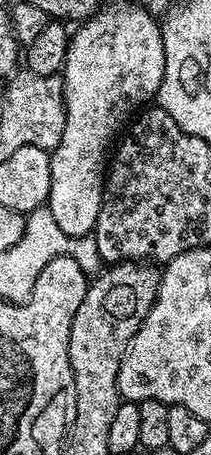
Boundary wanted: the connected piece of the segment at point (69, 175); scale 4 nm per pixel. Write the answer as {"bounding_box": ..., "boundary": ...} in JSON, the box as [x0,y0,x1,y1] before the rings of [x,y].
{"bounding_box":[49,17,165,239],"boundary":[[[152,17],[145,26],[139,24],[139,44],[127,44],[127,50],[117,50],[109,56],[109,60],[97,60],[97,50],[93,44],[81,44],[81,36],[71,34],[71,43],[67,49],[67,59],[63,61],[61,77],[63,80],[63,104],[66,106],[64,130],[60,134],[60,142],[51,155],[51,197],[49,209],[53,220],[65,232],[67,238],[86,239],[95,228],[103,203],[103,184],[105,168],[100,162],[107,151],[105,148],[115,132],[123,113],[138,102],[147,102],[158,95],[161,80],[165,72],[165,52],[163,51],[163,31],[160,23]]]}

